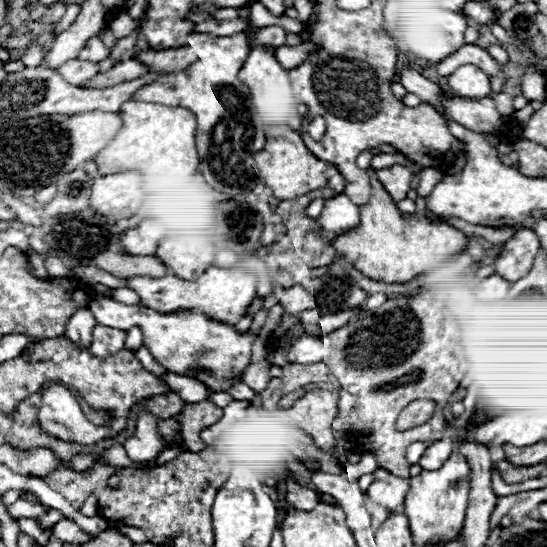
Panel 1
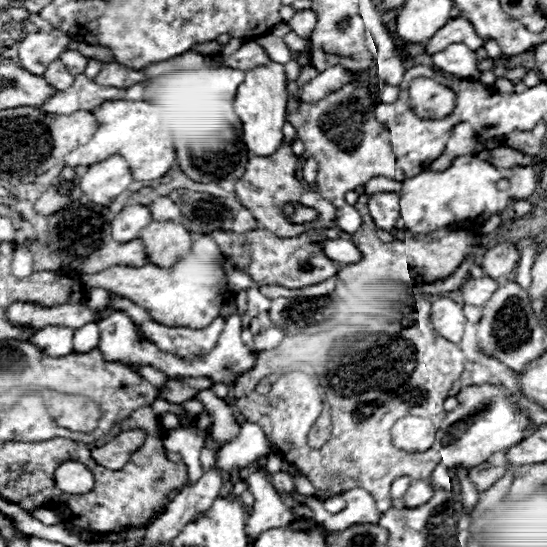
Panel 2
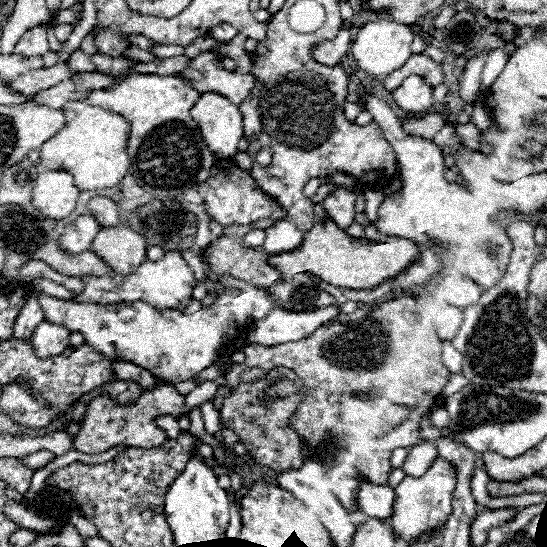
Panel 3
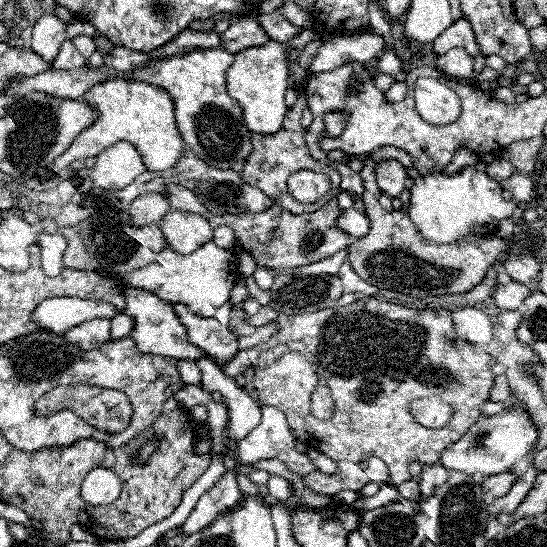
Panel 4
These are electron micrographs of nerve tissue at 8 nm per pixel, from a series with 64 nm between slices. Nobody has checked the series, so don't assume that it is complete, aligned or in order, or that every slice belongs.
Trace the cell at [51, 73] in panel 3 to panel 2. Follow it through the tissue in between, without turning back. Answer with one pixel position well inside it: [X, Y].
[113, 76]

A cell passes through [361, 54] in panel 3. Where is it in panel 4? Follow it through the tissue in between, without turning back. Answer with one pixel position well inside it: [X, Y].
[429, 15]

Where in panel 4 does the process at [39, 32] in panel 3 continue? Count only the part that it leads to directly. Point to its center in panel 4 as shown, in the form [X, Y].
[86, 46]

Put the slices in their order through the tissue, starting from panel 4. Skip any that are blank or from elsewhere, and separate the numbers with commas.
4, 2, 1, 3

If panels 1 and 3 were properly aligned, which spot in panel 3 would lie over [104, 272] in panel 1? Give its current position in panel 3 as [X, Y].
[50, 269]

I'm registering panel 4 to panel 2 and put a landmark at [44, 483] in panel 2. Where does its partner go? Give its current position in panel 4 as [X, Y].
[72, 497]

